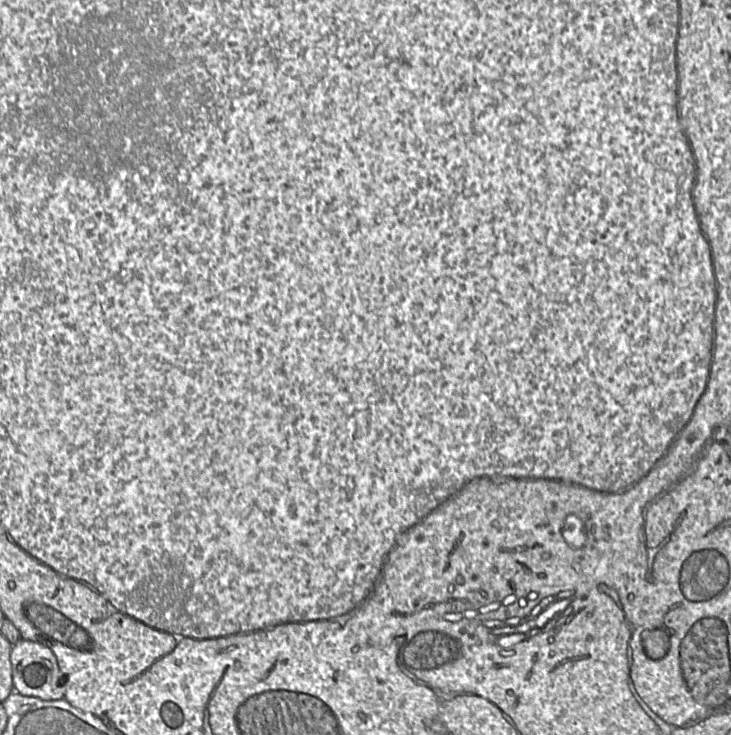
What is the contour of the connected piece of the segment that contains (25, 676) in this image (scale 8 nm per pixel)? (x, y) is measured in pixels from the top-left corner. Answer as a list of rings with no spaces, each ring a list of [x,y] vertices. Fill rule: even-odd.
[[[20,638],[13,645],[10,660],[14,691],[47,701],[64,697],[66,677],[49,647]]]

